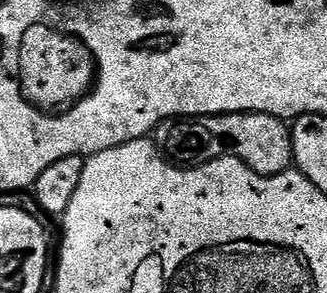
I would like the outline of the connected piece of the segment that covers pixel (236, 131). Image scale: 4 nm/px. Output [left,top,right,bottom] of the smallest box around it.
[155,113,293,175]

